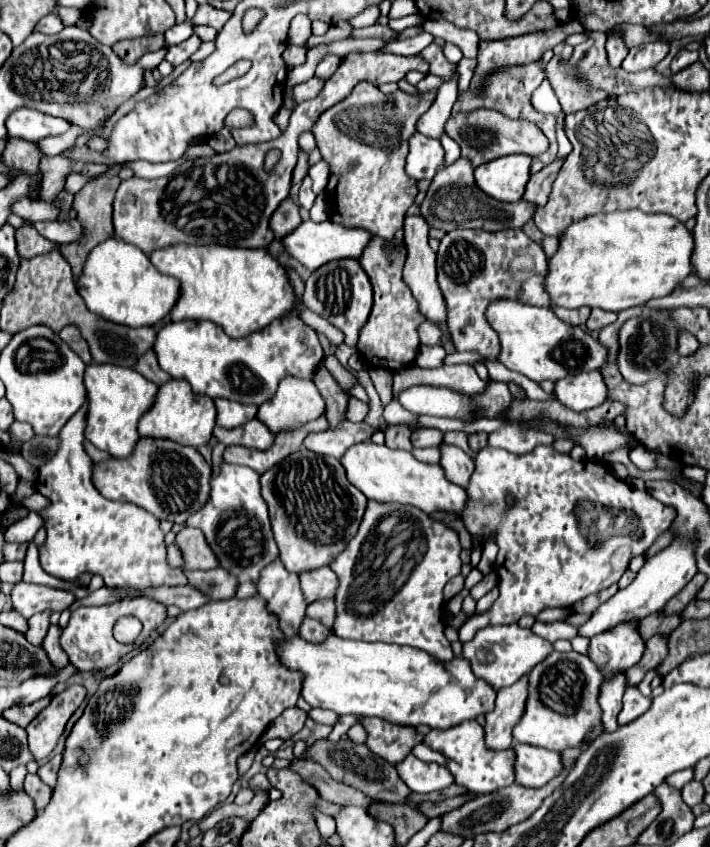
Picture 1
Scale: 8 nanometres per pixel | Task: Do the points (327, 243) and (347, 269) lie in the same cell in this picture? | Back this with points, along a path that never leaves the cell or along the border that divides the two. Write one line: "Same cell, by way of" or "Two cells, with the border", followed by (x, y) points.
Two cells, with the border (312, 271), (316, 271), (320, 266), (336, 260), (359, 260)

